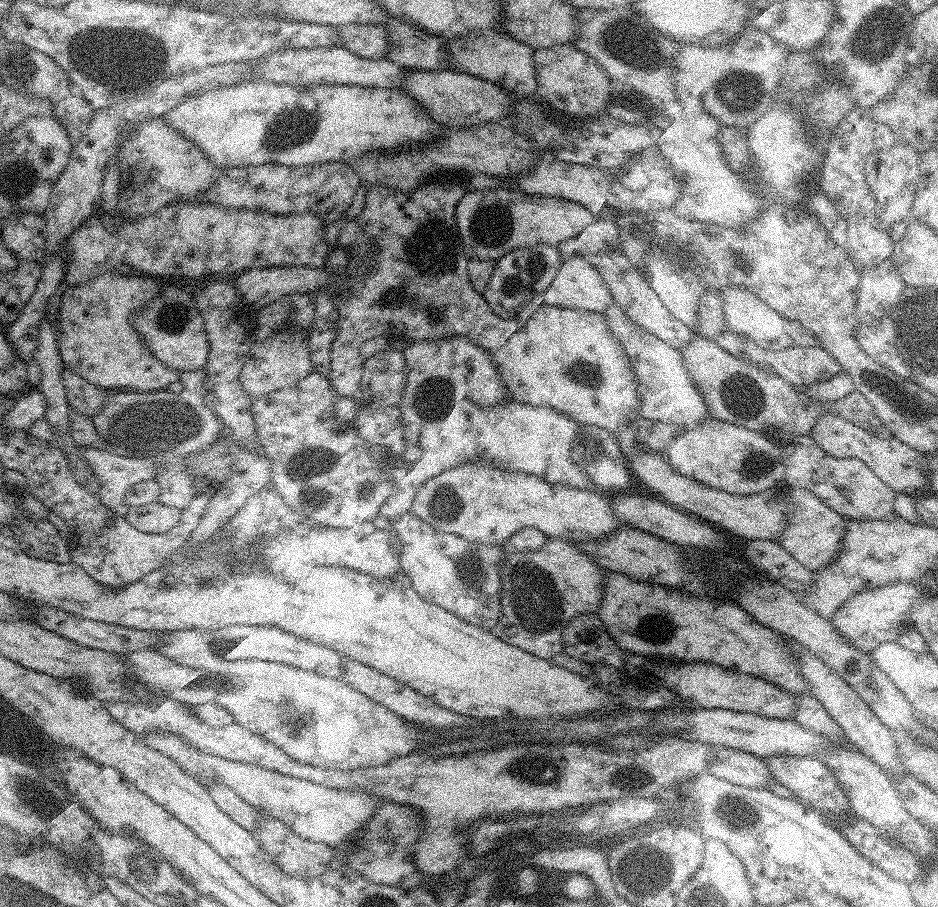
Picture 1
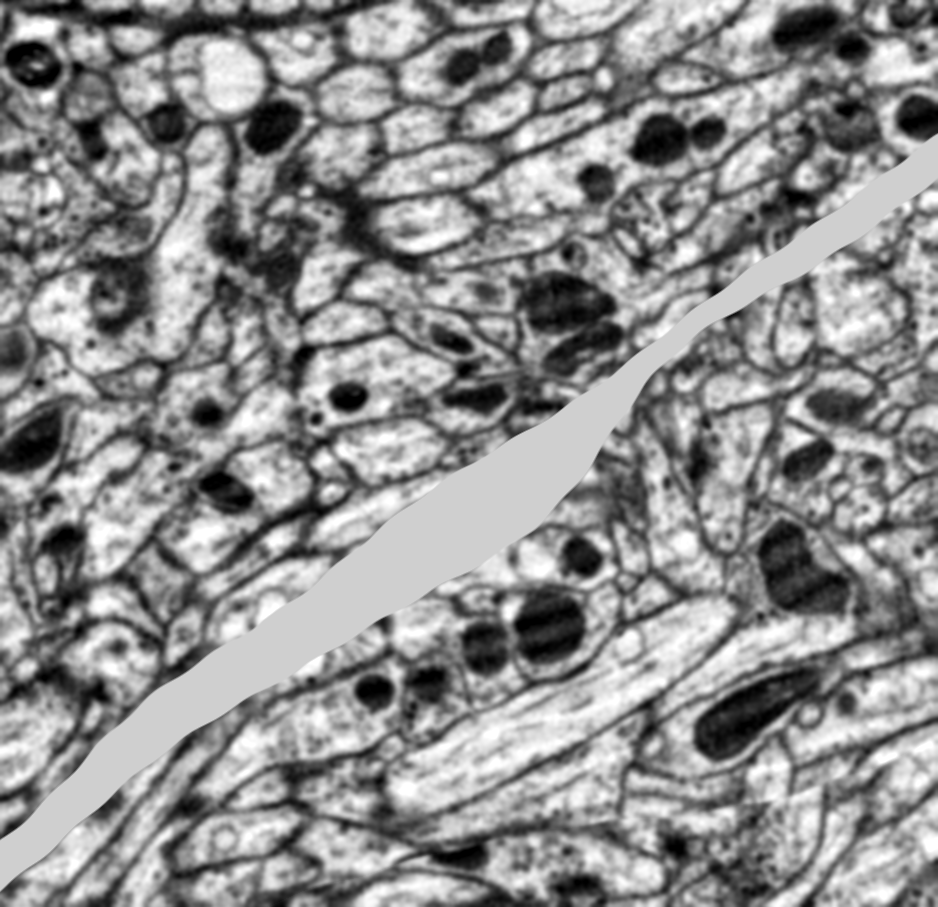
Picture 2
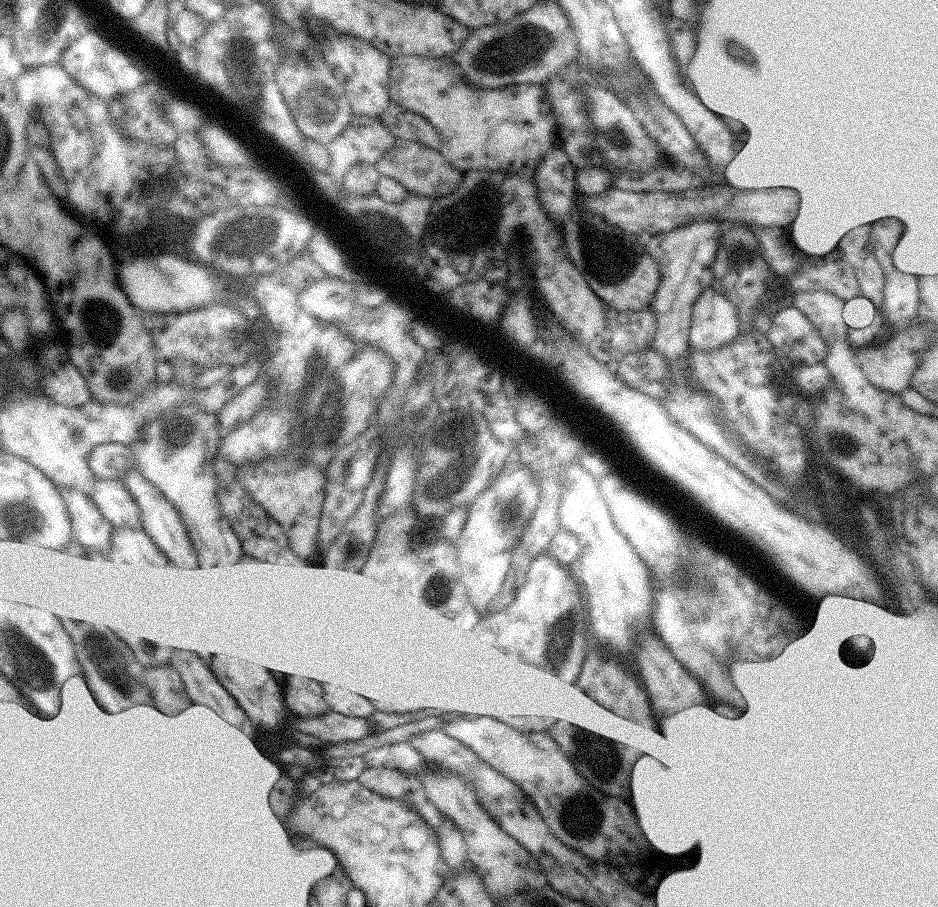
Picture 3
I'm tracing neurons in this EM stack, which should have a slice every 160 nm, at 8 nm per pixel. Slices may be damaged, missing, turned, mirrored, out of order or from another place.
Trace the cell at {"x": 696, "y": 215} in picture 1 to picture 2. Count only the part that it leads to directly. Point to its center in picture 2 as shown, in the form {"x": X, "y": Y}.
{"x": 182, "y": 275}

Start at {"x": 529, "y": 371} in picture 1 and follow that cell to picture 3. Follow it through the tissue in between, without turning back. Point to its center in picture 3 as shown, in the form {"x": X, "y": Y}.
{"x": 400, "y": 573}

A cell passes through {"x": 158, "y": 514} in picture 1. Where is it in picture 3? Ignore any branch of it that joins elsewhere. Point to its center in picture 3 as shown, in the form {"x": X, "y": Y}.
{"x": 420, "y": 167}

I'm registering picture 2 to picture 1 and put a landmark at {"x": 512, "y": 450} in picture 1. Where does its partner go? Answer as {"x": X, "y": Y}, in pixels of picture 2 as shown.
{"x": 453, "y": 447}

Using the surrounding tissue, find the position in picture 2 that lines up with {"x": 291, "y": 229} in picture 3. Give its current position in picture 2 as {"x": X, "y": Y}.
{"x": 741, "y": 318}

